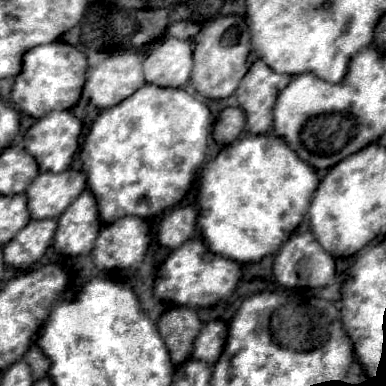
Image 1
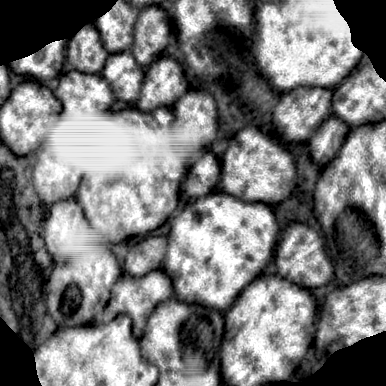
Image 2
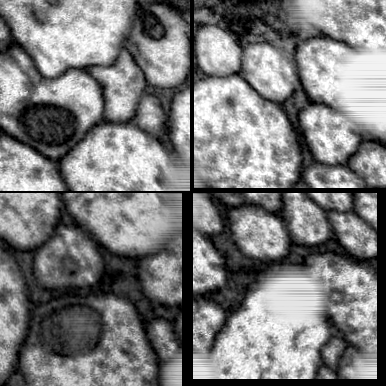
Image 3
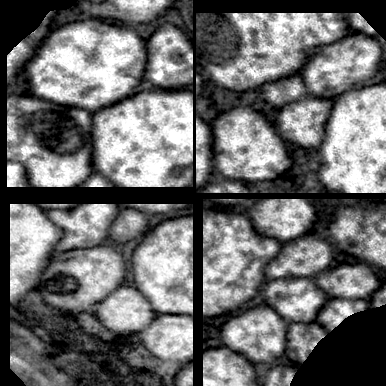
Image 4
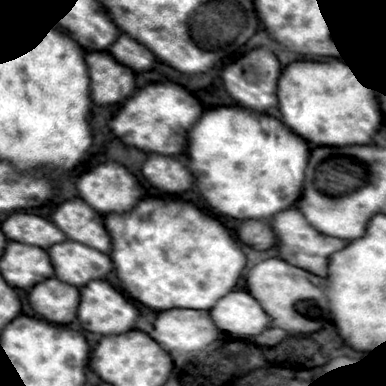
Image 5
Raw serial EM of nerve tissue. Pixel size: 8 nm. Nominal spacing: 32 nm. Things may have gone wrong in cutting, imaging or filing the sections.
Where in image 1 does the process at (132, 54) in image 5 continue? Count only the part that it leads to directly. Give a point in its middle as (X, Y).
(207, 349)

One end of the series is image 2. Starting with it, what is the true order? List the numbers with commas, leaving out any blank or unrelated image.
2, 4, 3, 5, 1

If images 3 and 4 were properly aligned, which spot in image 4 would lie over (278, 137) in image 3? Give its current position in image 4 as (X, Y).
(224, 296)

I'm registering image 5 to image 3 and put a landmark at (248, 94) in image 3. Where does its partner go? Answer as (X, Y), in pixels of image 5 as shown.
(190, 300)

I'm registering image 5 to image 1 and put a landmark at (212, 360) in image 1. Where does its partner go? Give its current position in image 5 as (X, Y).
(122, 35)

